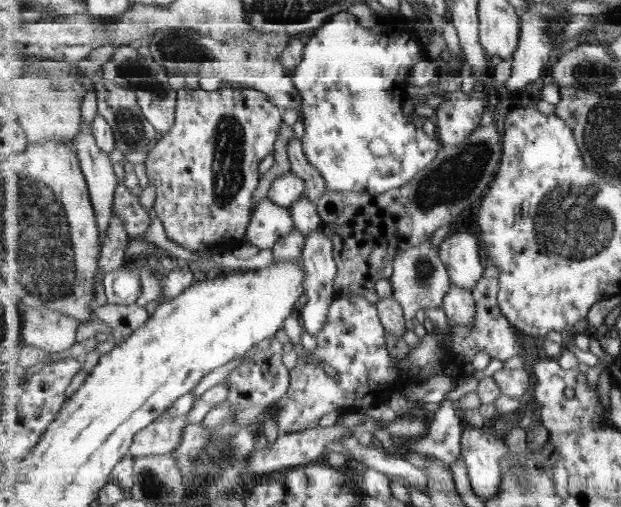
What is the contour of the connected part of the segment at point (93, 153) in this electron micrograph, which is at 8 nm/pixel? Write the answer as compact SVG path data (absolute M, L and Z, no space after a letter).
M82 122L81 131L75 139L76 152L80 158L82 172L88 182L91 200L96 211L98 230L100 231L99 245L103 247L104 237L109 231L114 217L114 193L118 187L118 179L112 167L108 153L98 147L93 135L92 125Z

